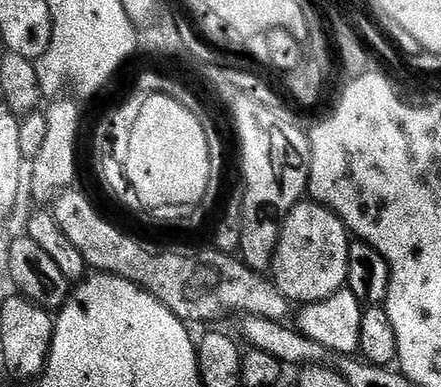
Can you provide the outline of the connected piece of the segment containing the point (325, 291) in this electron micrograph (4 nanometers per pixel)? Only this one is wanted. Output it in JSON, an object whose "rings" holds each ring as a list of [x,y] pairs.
{"rings":[[[303,199],[293,206],[282,222],[283,230],[277,243],[275,262],[269,270],[281,295],[302,307],[329,299],[335,292],[344,289],[348,284],[353,258],[352,238],[346,223],[332,209],[326,209],[318,201],[310,199]]]}

